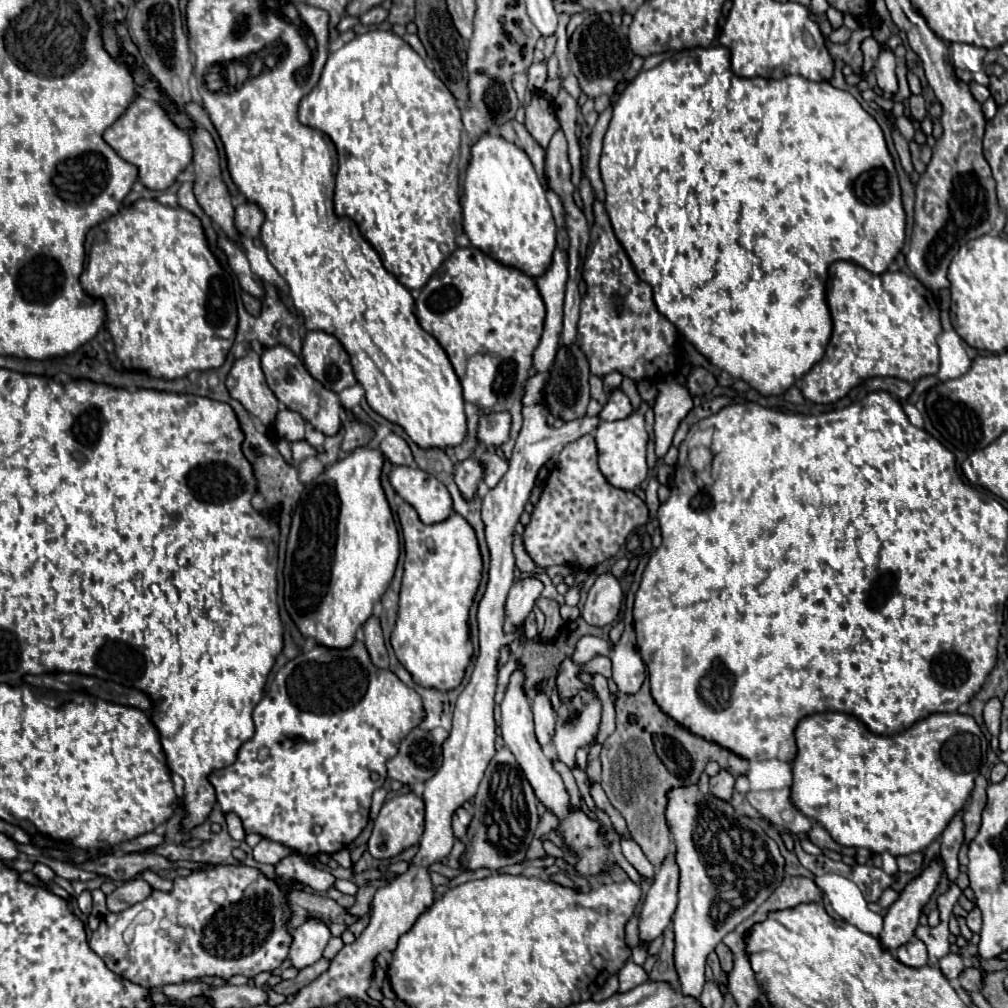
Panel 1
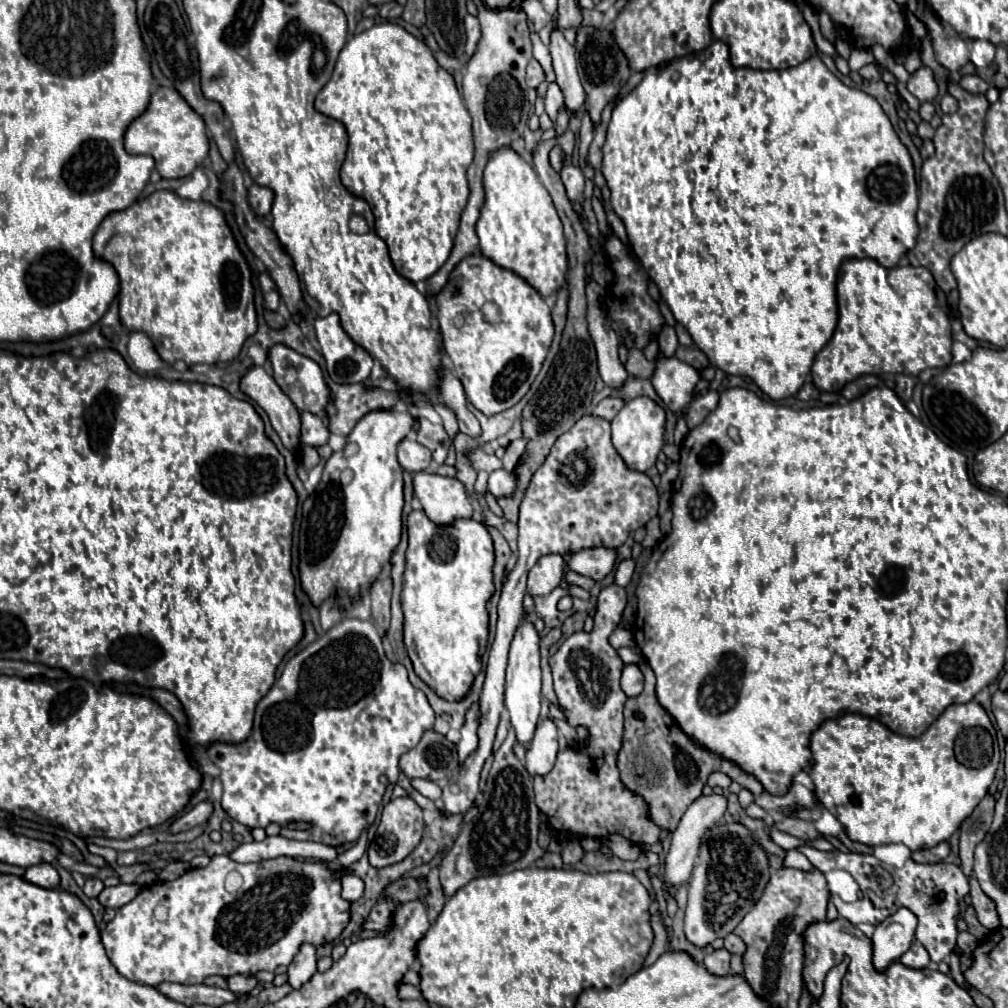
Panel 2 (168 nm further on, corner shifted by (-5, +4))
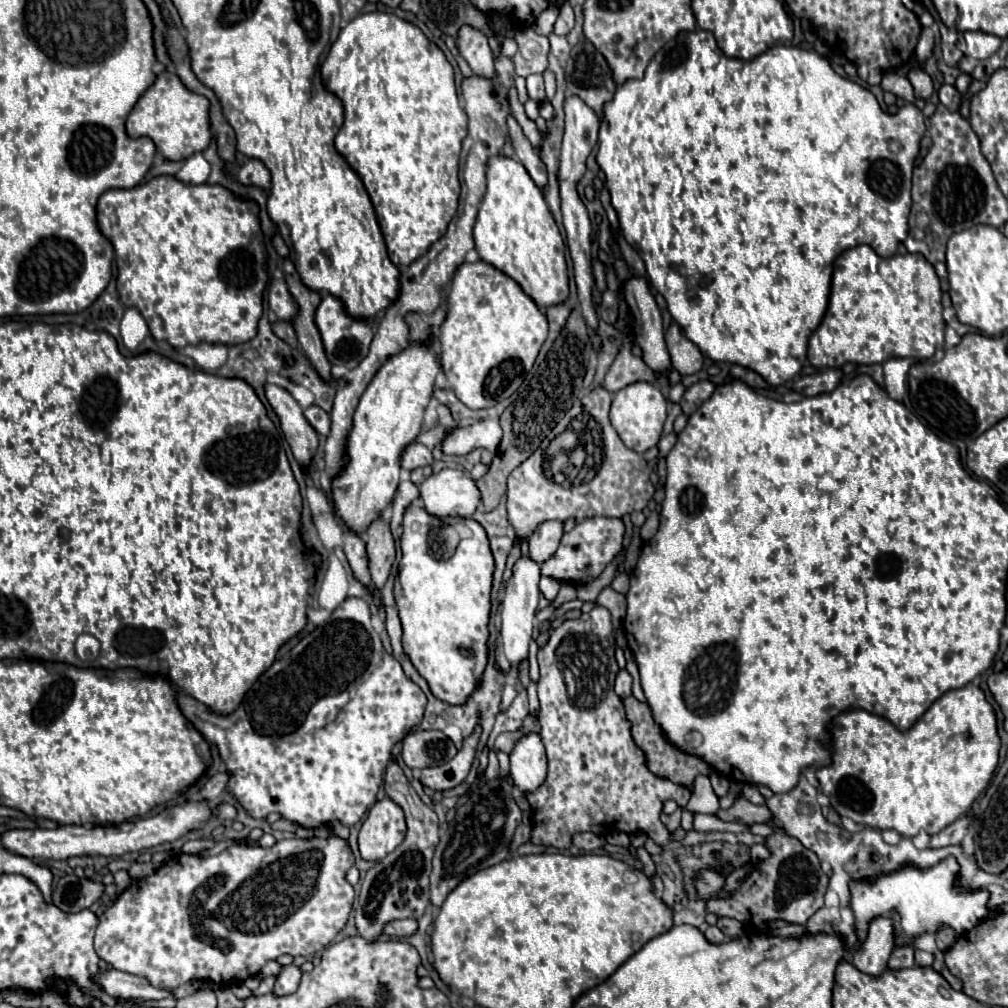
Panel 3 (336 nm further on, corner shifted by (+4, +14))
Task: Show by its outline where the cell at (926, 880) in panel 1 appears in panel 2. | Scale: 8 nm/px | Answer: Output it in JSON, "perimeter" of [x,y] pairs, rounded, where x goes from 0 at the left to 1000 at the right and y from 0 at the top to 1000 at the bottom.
{"perimeter":[[[895,900],[869,920],[865,928],[865,957],[869,963],[879,963],[881,957],[889,955],[893,947],[903,941],[907,936],[909,916],[909,908]]]}

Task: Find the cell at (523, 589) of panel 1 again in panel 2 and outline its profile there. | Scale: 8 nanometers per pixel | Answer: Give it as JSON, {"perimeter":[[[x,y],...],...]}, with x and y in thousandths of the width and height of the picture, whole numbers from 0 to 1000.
{"perimeter":[[[546,549],[534,555],[534,559],[524,568],[524,588],[528,592],[544,590],[558,578],[560,555],[554,549]]]}

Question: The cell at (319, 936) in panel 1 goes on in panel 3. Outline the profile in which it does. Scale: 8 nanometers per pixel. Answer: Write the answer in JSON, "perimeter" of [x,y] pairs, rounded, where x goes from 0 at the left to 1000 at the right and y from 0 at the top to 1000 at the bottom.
{"perimeter":[[[281,957],[277,967],[275,967],[275,973],[273,973],[273,985],[275,987],[283,987],[283,985],[291,985],[295,979],[297,979],[297,973],[299,973],[299,961],[295,957]]]}

